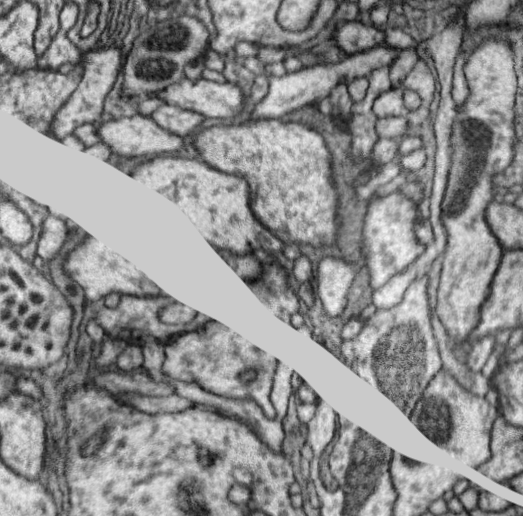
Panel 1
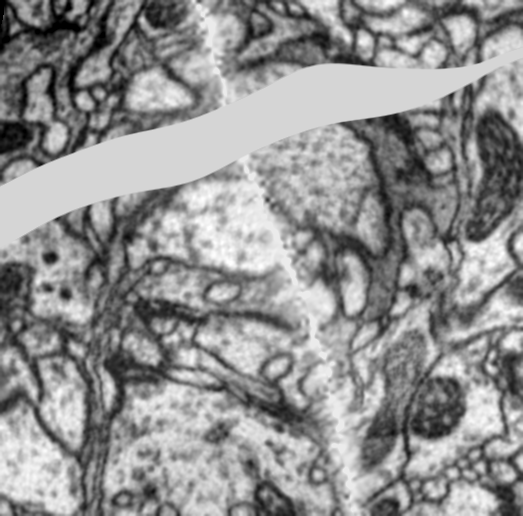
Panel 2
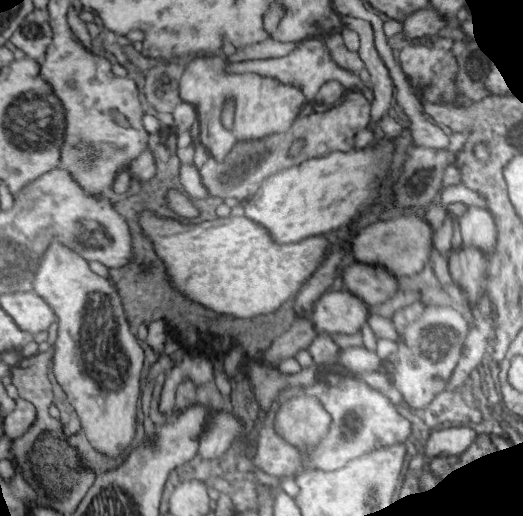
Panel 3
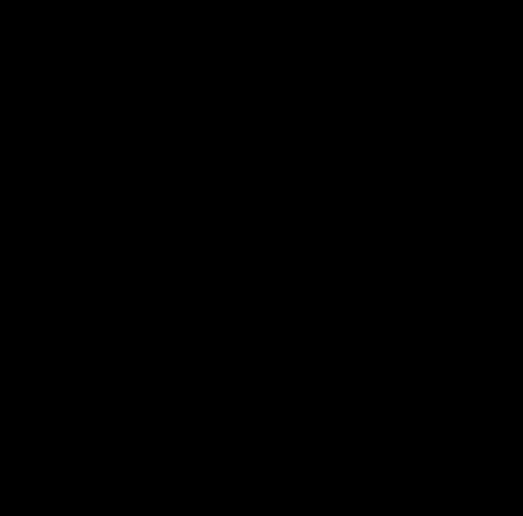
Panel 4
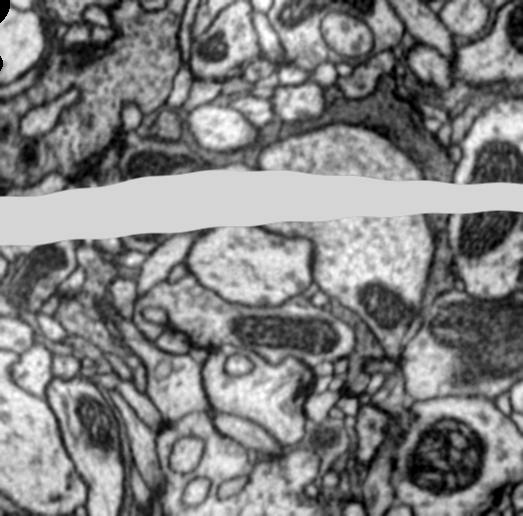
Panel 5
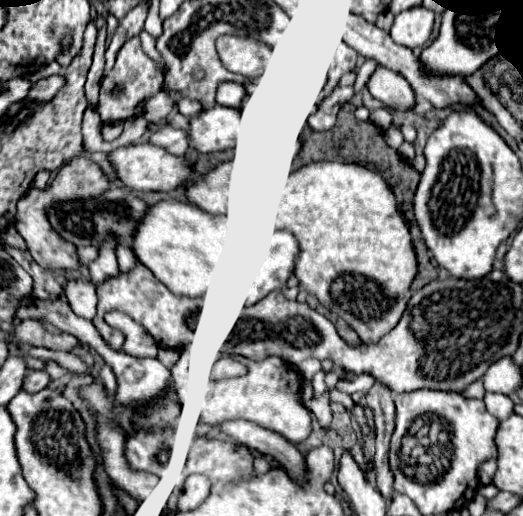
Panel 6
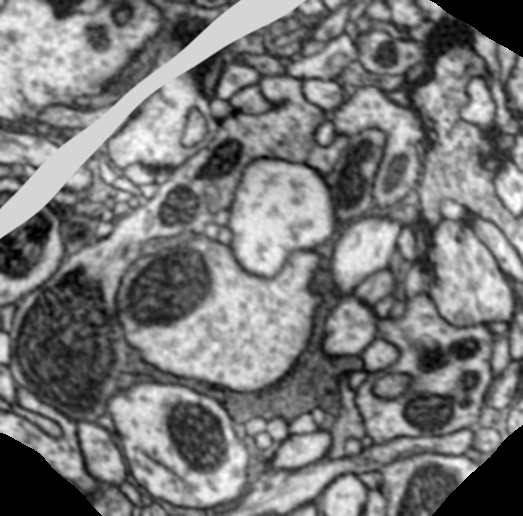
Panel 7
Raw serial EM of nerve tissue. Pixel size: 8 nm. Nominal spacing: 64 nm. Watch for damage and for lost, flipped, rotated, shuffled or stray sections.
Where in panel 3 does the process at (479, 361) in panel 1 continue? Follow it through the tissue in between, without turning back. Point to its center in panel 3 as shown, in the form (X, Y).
(15, 131)

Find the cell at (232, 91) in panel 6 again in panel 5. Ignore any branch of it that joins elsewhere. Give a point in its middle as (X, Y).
(326, 75)

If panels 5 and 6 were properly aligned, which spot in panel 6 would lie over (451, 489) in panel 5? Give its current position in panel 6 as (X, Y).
(437, 480)

